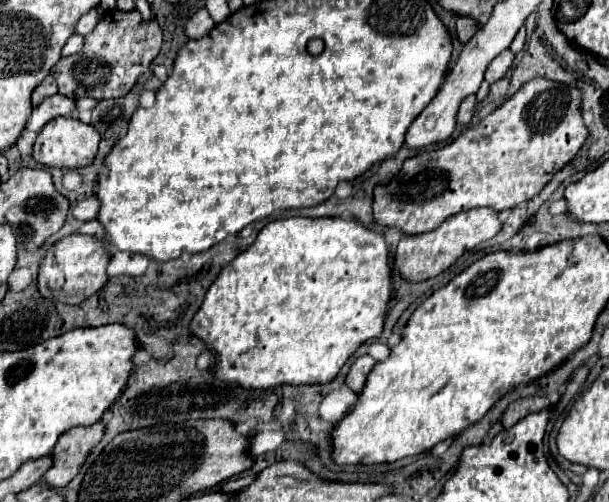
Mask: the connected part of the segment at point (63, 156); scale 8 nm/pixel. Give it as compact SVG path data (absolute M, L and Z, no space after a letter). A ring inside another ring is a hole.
M53 118L45 130L37 134L37 140L33 144L33 158L51 168L81 168L89 166L95 160L99 144L99 134L93 130L91 124L83 124L79 118Z

